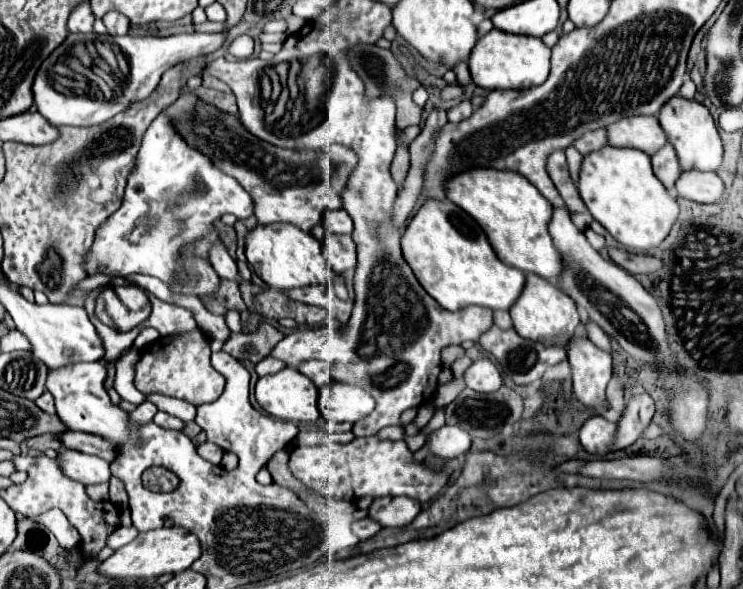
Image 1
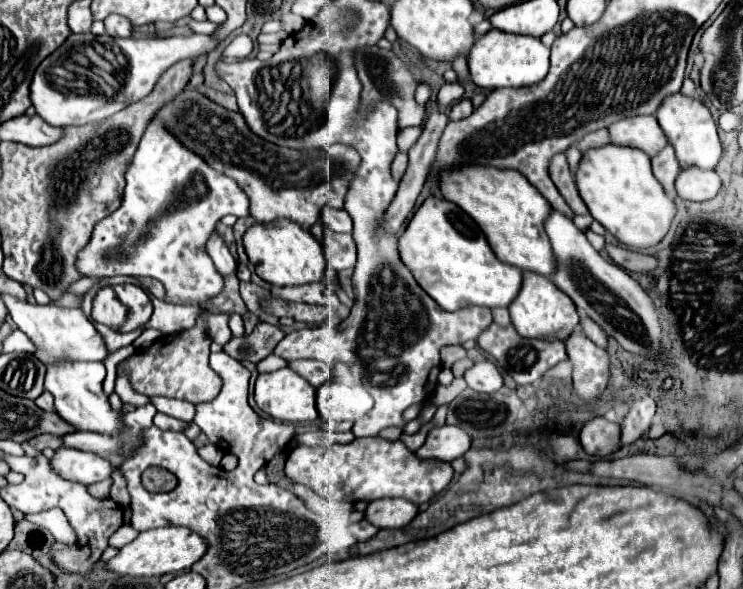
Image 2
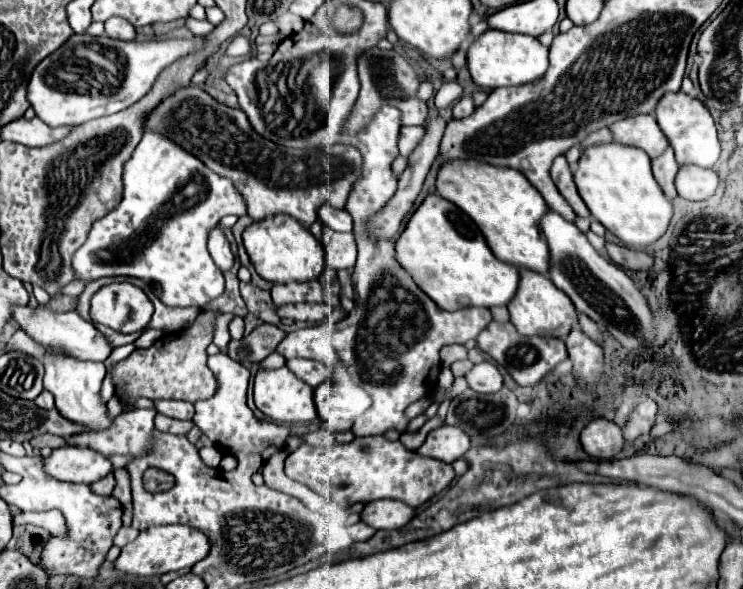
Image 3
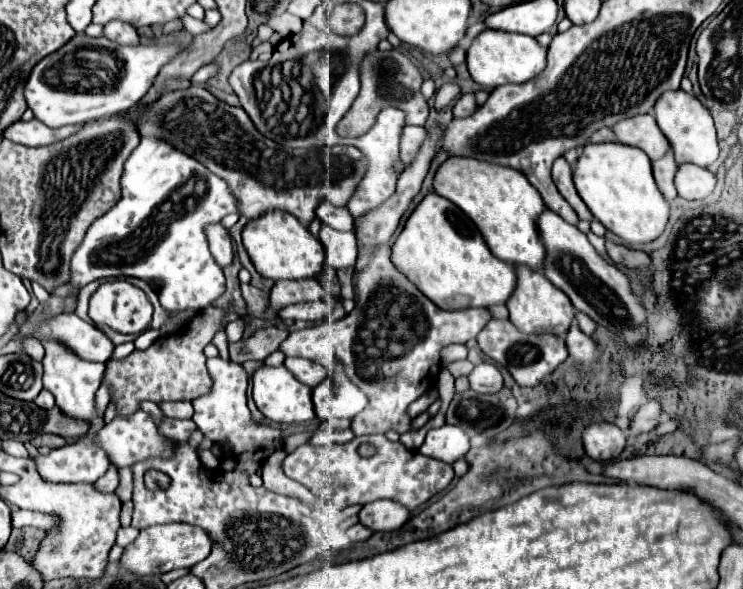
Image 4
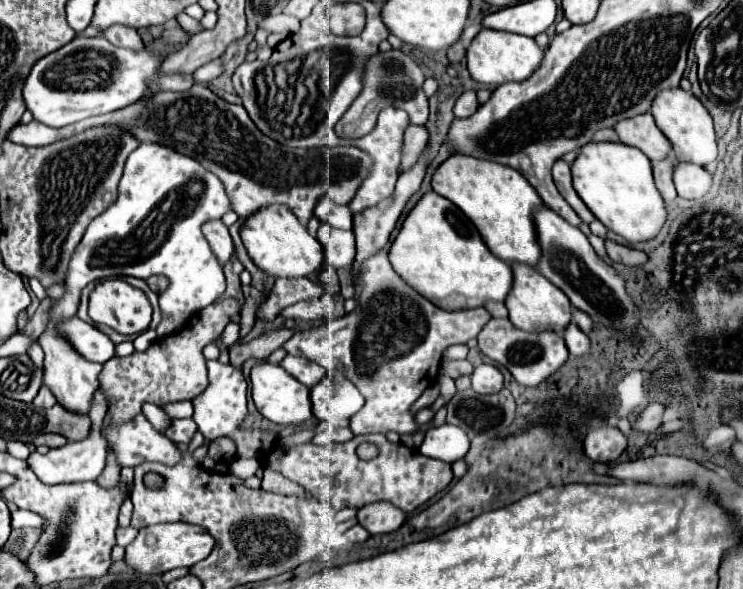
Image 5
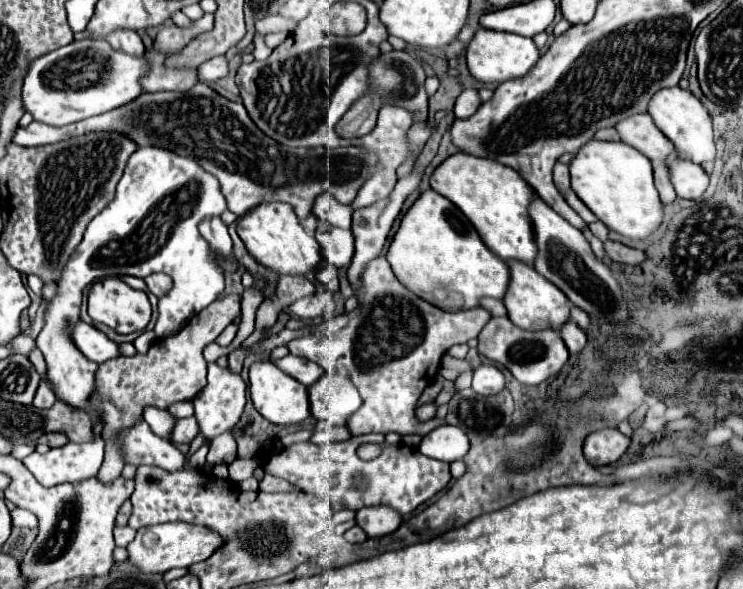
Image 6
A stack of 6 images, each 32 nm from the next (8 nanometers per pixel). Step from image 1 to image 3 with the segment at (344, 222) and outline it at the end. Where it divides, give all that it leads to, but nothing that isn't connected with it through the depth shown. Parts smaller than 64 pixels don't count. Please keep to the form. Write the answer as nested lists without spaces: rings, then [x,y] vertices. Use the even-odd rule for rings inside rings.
[[[322,204],[318,210],[318,218],[322,224],[338,230],[338,232],[352,232],[352,216],[344,208],[332,208],[330,204]]]

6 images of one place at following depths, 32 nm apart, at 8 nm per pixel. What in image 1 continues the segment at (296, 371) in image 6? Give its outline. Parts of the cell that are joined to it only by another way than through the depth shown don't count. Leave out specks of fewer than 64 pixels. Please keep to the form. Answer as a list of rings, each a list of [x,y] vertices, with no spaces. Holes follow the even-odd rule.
[[[316,360],[300,362],[300,366],[296,366],[296,370],[300,374],[304,374],[306,378],[310,378],[318,388],[324,386],[324,384],[330,384],[330,380],[334,380],[332,366],[326,364],[326,362],[316,362]]]

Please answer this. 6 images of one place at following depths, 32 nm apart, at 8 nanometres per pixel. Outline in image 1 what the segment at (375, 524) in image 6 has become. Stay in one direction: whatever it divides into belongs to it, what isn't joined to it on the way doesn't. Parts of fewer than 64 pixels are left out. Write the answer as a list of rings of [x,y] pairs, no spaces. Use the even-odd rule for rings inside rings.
[[[386,496],[376,498],[368,508],[368,518],[374,518],[380,526],[402,528],[410,524],[422,510],[420,502],[406,496]]]

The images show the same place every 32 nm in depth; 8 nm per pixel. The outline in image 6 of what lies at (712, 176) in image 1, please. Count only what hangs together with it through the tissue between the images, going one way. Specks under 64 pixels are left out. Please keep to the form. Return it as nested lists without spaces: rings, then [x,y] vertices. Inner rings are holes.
[[[670,158],[668,172],[672,172],[672,186],[680,198],[698,200],[708,188],[708,174],[690,160]]]

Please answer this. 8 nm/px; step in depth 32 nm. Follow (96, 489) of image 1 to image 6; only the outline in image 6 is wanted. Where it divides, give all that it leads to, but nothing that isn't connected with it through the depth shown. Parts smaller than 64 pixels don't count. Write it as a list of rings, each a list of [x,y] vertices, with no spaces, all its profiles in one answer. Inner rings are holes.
[[[228,294],[214,300],[208,308],[196,314],[190,324],[176,336],[156,342],[146,354],[120,356],[98,366],[94,390],[88,400],[86,412],[92,414],[94,410],[98,410],[98,418],[102,422],[102,440],[106,444],[104,464],[100,468],[102,482],[112,482],[120,476],[124,468],[124,460],[120,460],[120,448],[112,444],[112,432],[120,432],[120,428],[128,428],[128,424],[136,424],[136,420],[142,420],[146,406],[166,410],[174,402],[192,400],[196,394],[200,394],[206,384],[206,362],[202,350],[204,346],[214,342],[222,334],[222,330],[236,318],[240,318],[240,296]]]

